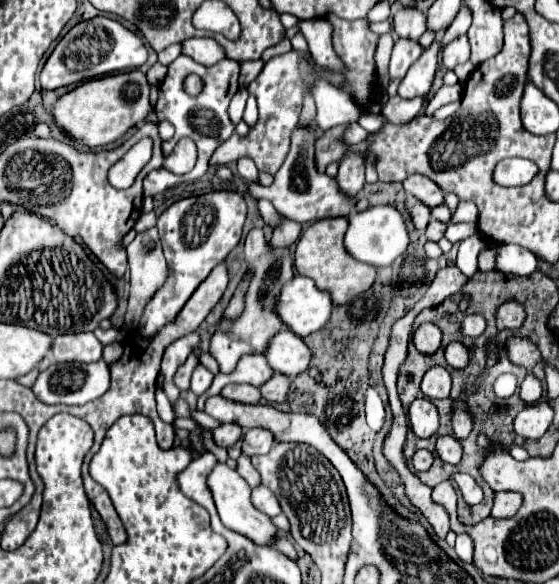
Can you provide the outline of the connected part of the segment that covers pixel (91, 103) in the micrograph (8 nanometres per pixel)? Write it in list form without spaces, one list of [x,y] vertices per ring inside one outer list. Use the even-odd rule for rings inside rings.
[[[132,70],[86,80],[78,88],[62,94],[54,102],[52,118],[54,124],[62,128],[72,140],[96,148],[120,140],[120,136],[124,136],[132,126],[148,120],[150,112],[150,86],[146,74],[140,70]]]

